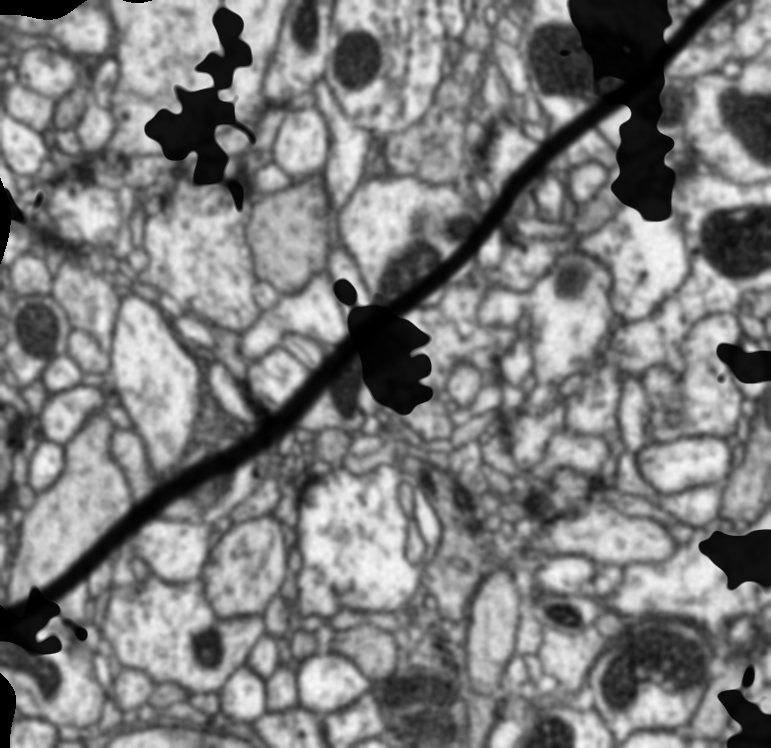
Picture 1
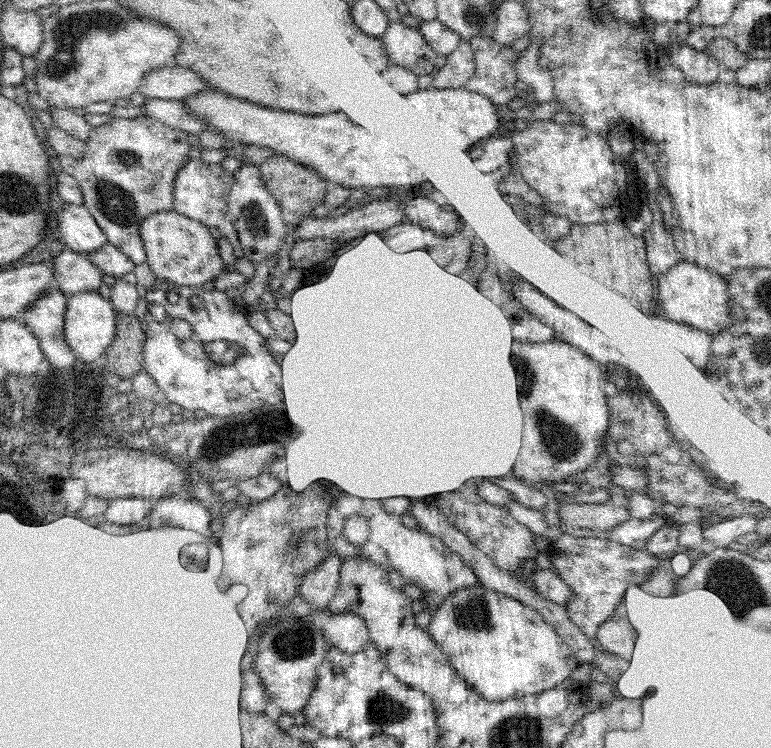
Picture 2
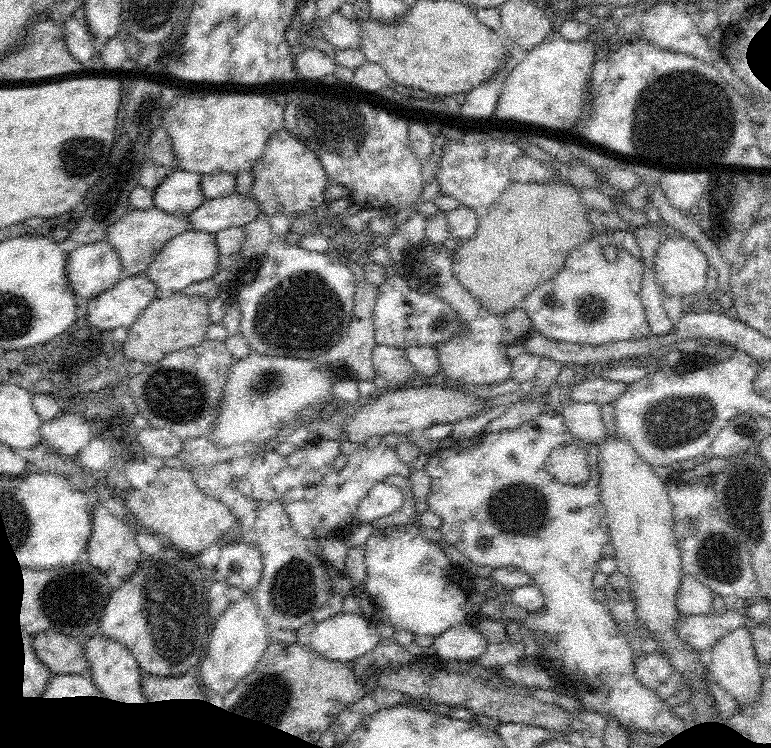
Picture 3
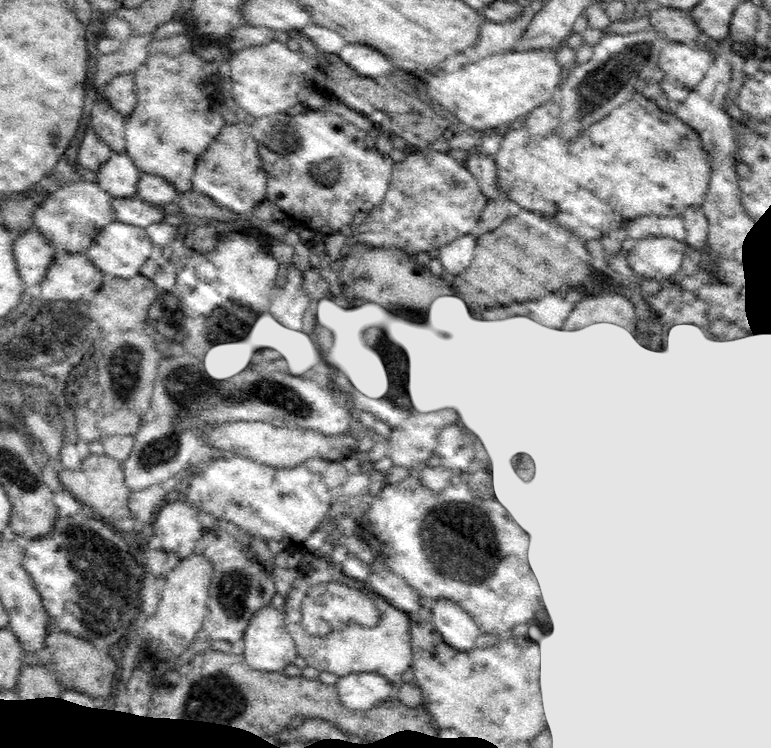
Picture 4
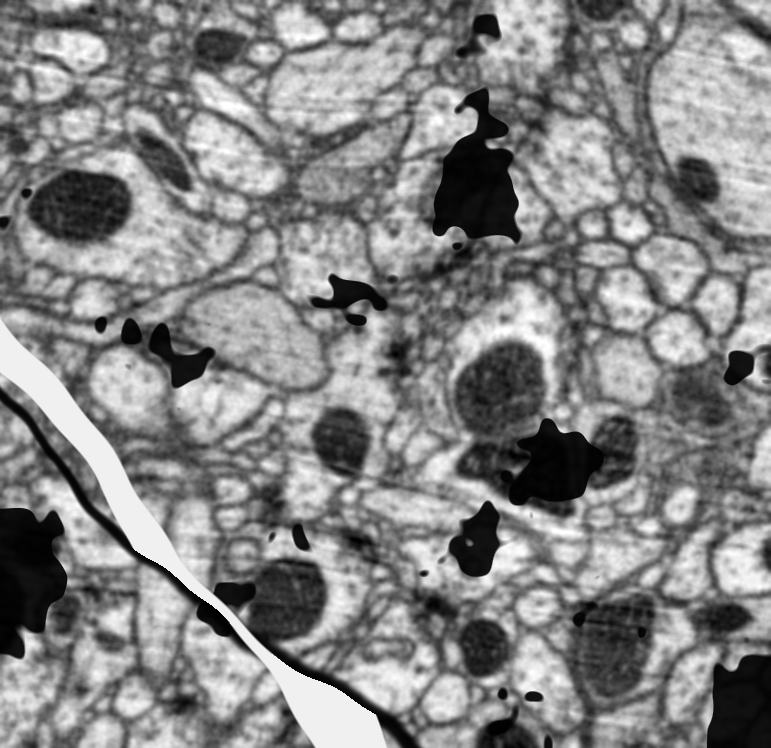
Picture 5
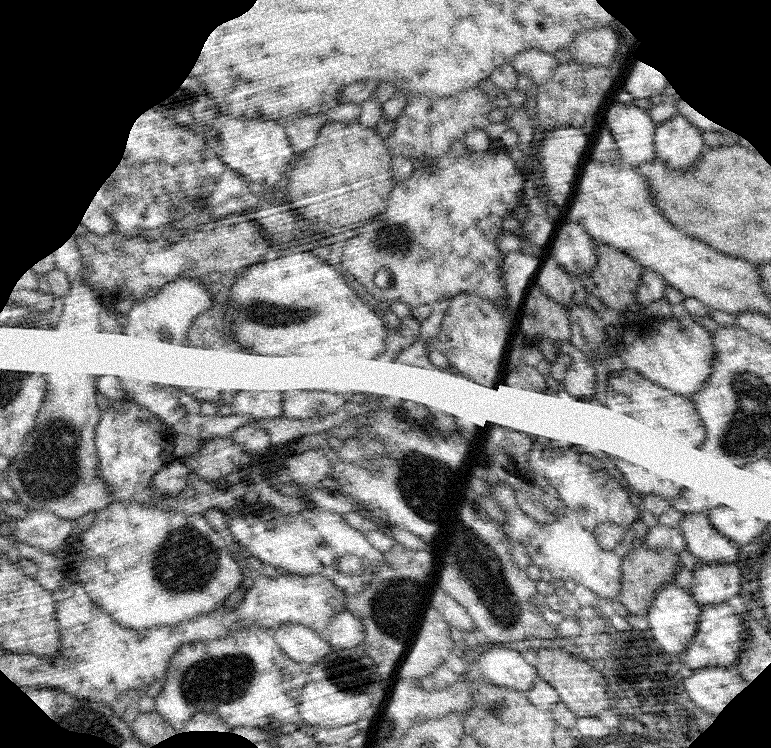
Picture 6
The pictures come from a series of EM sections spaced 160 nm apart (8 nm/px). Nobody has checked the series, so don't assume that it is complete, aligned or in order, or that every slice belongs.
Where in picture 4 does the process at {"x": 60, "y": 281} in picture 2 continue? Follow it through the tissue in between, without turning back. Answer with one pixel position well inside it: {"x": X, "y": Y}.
{"x": 136, "y": 211}

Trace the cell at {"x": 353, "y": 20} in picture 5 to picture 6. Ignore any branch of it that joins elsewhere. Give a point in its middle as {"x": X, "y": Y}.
{"x": 678, "y": 143}

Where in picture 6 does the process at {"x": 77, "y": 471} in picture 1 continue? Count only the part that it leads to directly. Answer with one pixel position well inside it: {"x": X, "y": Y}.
{"x": 739, "y": 201}

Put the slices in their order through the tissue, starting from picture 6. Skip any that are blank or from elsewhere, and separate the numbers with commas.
6, 2, 1, 4, 5, 3

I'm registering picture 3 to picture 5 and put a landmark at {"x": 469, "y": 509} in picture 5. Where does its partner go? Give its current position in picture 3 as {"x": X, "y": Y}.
{"x": 314, "y": 426}

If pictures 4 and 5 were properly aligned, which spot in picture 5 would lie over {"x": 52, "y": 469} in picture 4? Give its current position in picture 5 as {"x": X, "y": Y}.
{"x": 681, "y": 534}

